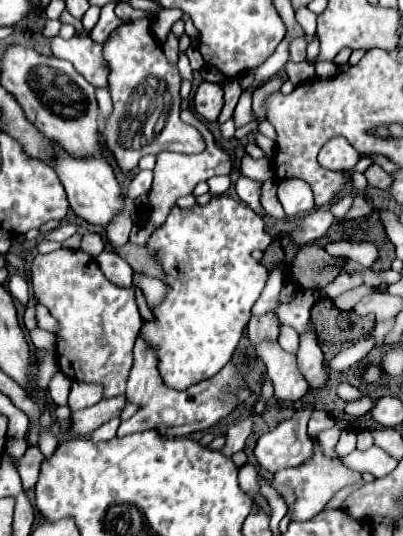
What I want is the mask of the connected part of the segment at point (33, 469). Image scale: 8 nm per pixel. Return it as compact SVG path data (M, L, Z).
M29 447L25 457L21 457L17 461L17 471L21 475L21 481L23 481L23 491L29 493L35 483L37 483L37 475L39 475L39 465L41 465L41 457L43 453L39 451L39 447Z

